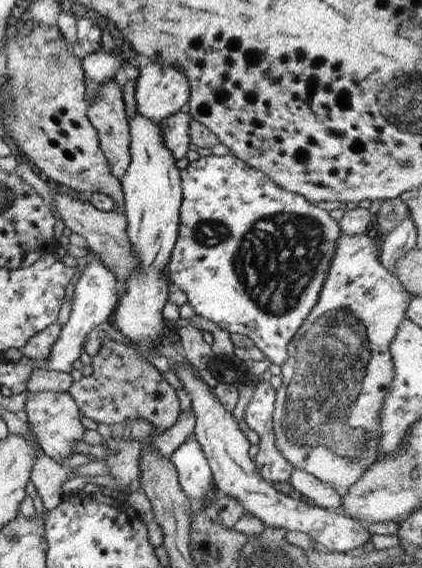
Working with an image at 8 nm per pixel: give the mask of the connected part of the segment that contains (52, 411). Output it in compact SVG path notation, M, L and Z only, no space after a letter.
M27 392L24 404L27 423L29 423L29 427L33 427L40 451L56 462L73 455L72 443L82 441L81 437L83 437L85 429L80 420L82 413L73 398L67 392Z

